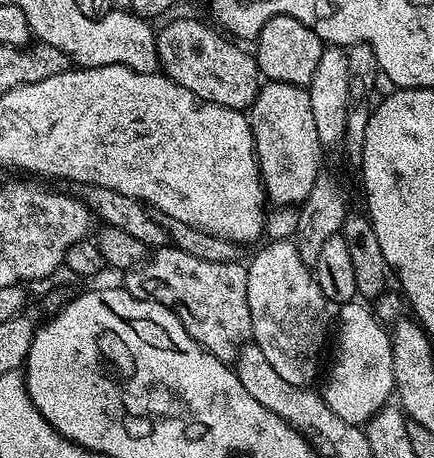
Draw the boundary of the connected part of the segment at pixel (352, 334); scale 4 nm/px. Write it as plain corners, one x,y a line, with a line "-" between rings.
351,302
341,305
337,312
338,345
334,348
334,361
331,362
330,369
327,372
325,369
326,385
320,388
320,395
332,414
344,418
344,422
362,426
381,408
387,407
389,400
386,399
389,396
391,399
396,392
391,333
372,311
369,303

